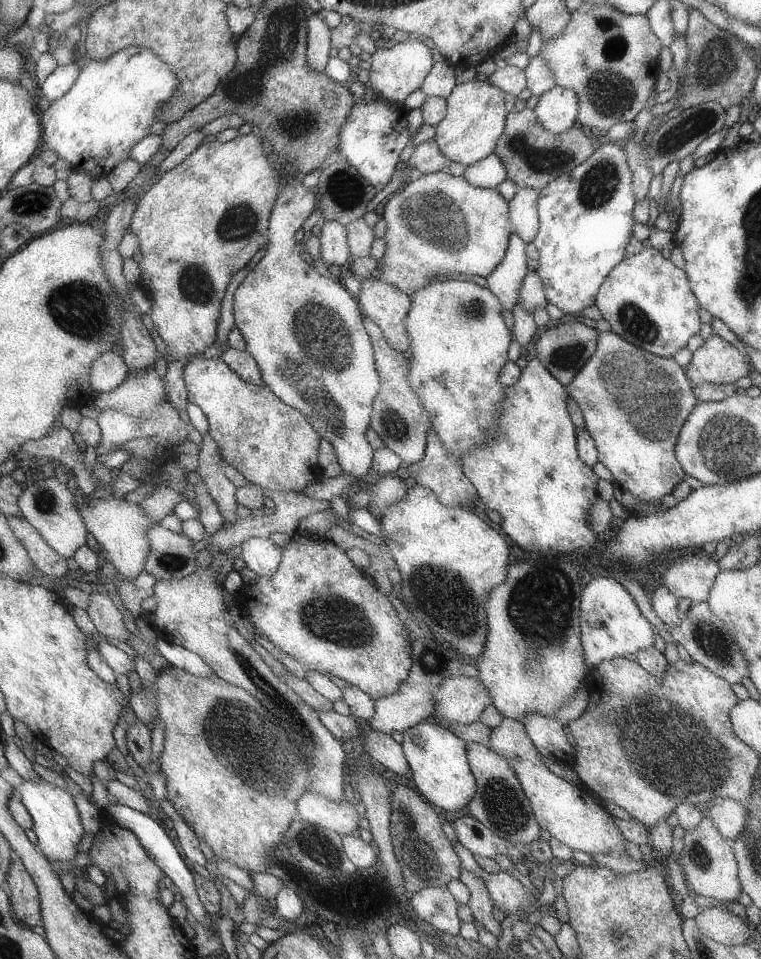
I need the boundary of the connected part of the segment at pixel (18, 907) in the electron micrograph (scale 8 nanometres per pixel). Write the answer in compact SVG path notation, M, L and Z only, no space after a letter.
M19 855L13 858L6 887L19 922L28 928L42 924L40 888Z

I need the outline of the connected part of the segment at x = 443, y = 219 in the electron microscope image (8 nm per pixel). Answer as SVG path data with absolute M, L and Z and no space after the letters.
M453 170L416 174L406 187L397 190L390 198L384 207L383 218L387 222L383 236L386 250L380 278L409 296L433 280L486 277L504 257L509 235L513 232L508 201L498 190L473 186L459 171Z

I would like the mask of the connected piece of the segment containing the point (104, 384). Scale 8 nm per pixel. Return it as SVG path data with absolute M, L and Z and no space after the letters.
M107 352L95 364L92 372L92 385L97 393L110 393L127 378L130 366L123 356Z

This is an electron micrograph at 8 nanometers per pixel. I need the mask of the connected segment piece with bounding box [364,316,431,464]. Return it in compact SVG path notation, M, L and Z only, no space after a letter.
M365 316L364 324L373 336L376 365L382 384L374 400L372 427L393 452L396 452L409 464L416 463L424 455L424 448L427 446L427 432L431 428L431 417L424 409L422 402L419 402L419 398L415 396L415 391L409 382L410 360L389 344L388 338L373 319Z

